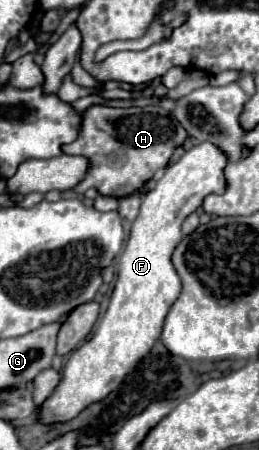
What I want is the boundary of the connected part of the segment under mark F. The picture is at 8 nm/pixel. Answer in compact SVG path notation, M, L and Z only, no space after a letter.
M207 141L195 143L175 165L165 169L165 175L157 181L155 189L143 197L141 211L131 225L127 245L119 257L117 283L107 313L99 321L91 339L71 353L61 383L41 409L43 423L69 421L87 405L101 401L115 391L125 375L149 353L161 335L169 307L181 293L181 279L171 263L171 253L183 237L181 223L203 203L205 195L225 191L225 163L227 157L215 145Z

